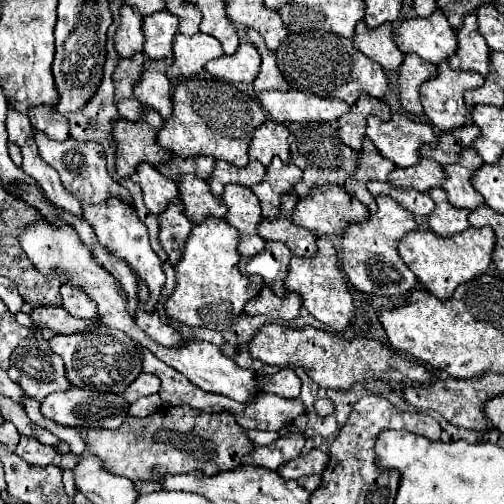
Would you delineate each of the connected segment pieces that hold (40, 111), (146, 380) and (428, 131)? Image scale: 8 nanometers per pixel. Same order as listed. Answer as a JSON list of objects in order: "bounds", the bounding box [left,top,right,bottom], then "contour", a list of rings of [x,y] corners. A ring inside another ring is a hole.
[{"bounds":[28,106,68,140],"contour":[[[30,106],[28,108],[28,118],[34,130],[42,130],[48,138],[54,140],[64,140],[68,138],[68,120],[52,110],[52,106]]]},{"bounds":[124,374,160,404],"contour":[[[140,374],[124,392],[124,398],[128,404],[134,404],[138,398],[142,396],[150,396],[150,394],[156,394],[160,388],[160,380],[152,374]]]},{"bounds":[366,114,438,168],"contour":[[[394,114],[388,122],[376,116],[368,118],[366,136],[384,158],[400,168],[416,166],[420,162],[420,146],[438,142],[434,130],[426,122],[414,122],[400,114]]]}]

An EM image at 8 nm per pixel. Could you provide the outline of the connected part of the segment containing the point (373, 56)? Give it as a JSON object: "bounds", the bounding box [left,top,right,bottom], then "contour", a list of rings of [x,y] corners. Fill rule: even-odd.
{"bounds":[354,22,404,72],"contour":[[[358,22],[354,46],[370,60],[378,62],[384,70],[392,70],[392,72],[400,68],[404,58],[394,42],[392,24],[384,24],[378,30],[372,30],[366,22]]]}

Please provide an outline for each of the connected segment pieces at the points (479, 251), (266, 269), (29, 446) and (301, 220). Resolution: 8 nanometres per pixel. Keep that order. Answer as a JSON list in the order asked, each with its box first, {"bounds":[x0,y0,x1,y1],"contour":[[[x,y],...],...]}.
[{"bounds":[398,226,496,300],"contour":[[[484,226],[484,228],[468,228],[462,234],[456,234],[452,238],[436,238],[434,234],[430,234],[430,230],[416,230],[408,236],[404,236],[404,240],[398,246],[400,256],[404,258],[404,262],[408,264],[408,268],[418,274],[420,284],[432,292],[438,300],[450,300],[454,290],[462,284],[462,282],[470,282],[472,278],[484,274],[490,264],[492,264],[492,254],[494,254],[494,244],[496,244],[496,236],[494,230]]]},{"bounds":[240,241,292,296],"contour":[[[268,241],[266,248],[260,254],[246,260],[242,258],[240,262],[240,270],[247,271],[250,275],[260,276],[265,284],[272,288],[272,292],[276,292],[276,296],[286,296],[286,288],[284,288],[284,280],[288,274],[288,264],[292,260],[292,252],[286,244],[276,241]]]},{"bounds":[16,436,58,466],"contour":[[[22,436],[20,444],[16,446],[16,454],[22,456],[28,464],[48,466],[48,464],[52,464],[52,460],[58,452],[56,452],[54,446],[42,444],[42,442],[38,442],[36,438],[30,438],[30,436]]]},{"bounds":[292,184,368,236],"contour":[[[328,184],[328,186],[320,186],[320,188],[312,190],[312,194],[308,198],[298,200],[298,206],[296,206],[292,218],[294,218],[296,226],[302,226],[302,228],[314,232],[316,236],[342,236],[352,222],[366,222],[368,210],[364,204],[360,204],[356,198],[352,198],[344,188]]]}]

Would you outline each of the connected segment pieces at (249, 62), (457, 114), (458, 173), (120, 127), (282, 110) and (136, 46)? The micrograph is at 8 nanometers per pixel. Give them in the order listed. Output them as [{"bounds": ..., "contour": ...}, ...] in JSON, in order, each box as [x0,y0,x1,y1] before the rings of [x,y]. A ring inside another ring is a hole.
[{"bounds":[208,42,262,84],"contour":[[[242,42],[234,56],[222,56],[218,60],[208,62],[208,72],[222,82],[250,84],[256,80],[256,74],[260,72],[260,64],[262,58],[258,50],[252,44]]]},{"bounds":[420,62,484,132],"contour":[[[444,62],[444,66],[438,66],[438,76],[430,78],[428,82],[424,82],[424,86],[420,86],[420,100],[422,100],[424,114],[430,120],[430,124],[442,132],[462,128],[466,124],[466,116],[468,116],[468,108],[464,104],[464,92],[472,90],[472,88],[480,88],[482,84],[484,84],[484,78],[476,72],[452,70],[446,62]]]},{"bounds":[442,148,486,212],"contour":[[[468,148],[468,150],[464,150],[464,154],[460,154],[460,162],[456,162],[452,166],[444,166],[448,180],[444,182],[442,188],[446,190],[452,206],[468,208],[470,212],[474,212],[476,208],[486,204],[482,194],[478,194],[472,186],[472,176],[482,164],[484,164],[484,160],[476,154],[476,150]]]},{"bounds":[112,108,172,178],"contour":[[[146,108],[146,114],[140,118],[140,122],[128,122],[124,118],[114,122],[112,134],[118,144],[116,170],[120,178],[130,178],[136,174],[136,168],[142,162],[158,166],[172,158],[172,154],[156,142],[156,134],[160,132],[162,124],[164,118],[152,108]]]},{"bounds":[258,90,350,124],"contour":[[[268,90],[258,94],[262,108],[276,120],[284,124],[292,122],[336,122],[342,112],[350,112],[350,106],[342,100],[318,98],[314,94],[304,94],[300,90]]]},{"bounds":[116,6,144,58],"contour":[[[122,6],[122,22],[116,32],[116,52],[122,58],[132,58],[138,52],[144,52],[144,30],[142,14],[134,6]]]}]

